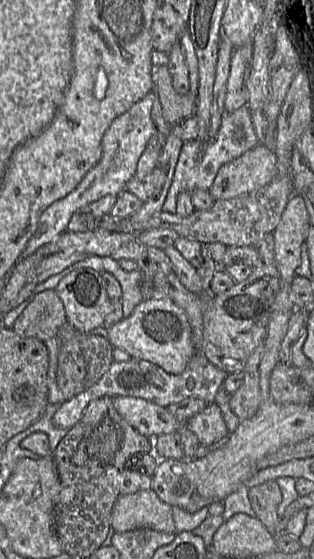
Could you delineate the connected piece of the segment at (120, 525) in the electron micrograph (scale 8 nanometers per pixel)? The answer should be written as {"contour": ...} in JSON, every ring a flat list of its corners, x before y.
{"contour":[[151,489,118,496,110,525,115,533,147,528,176,534,172,507,161,501]]}

